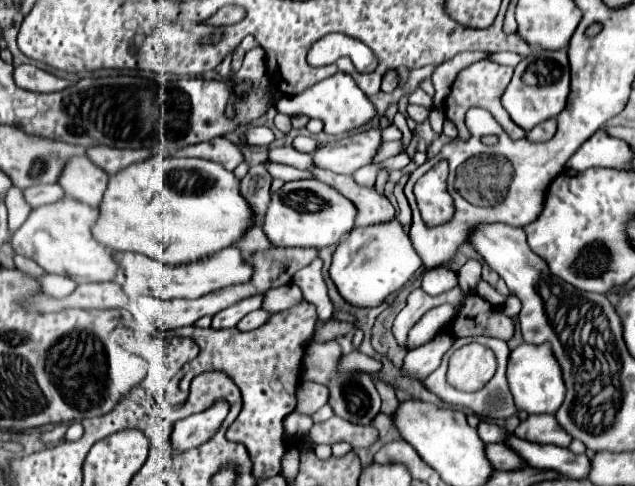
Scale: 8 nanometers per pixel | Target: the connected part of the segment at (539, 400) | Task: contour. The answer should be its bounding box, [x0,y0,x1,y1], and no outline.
[506,343,566,413]

